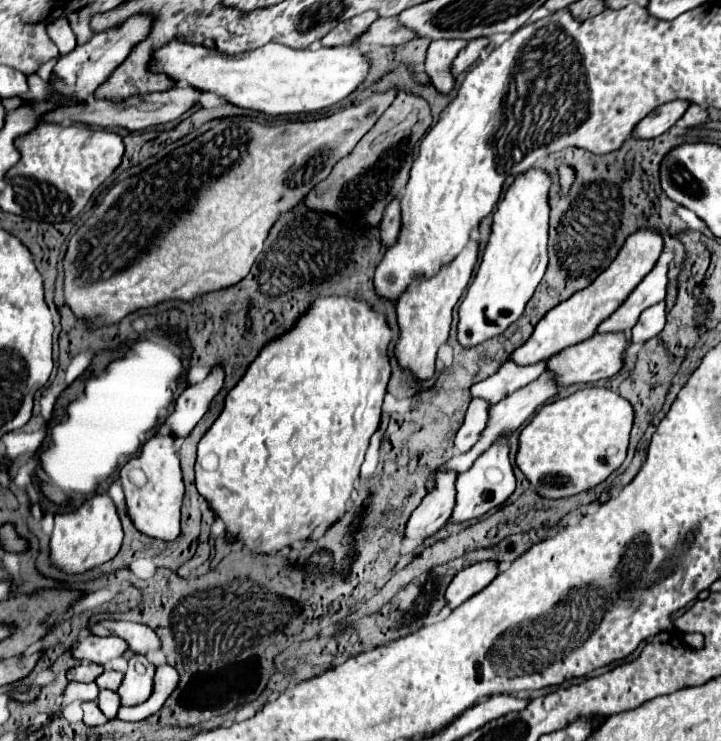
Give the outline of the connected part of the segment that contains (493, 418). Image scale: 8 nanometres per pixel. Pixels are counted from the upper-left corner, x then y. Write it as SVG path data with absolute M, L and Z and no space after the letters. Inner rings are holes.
M545 371L545 373L543 373L539 379L535 379L533 383L529 383L529 385L521 387L519 391L515 391L515 393L507 395L505 399L501 399L501 403L493 405L493 407L489 409L489 425L485 427L485 431L481 431L481 439L479 439L479 441L477 441L477 443L475 443L475 445L473 445L467 453L455 455L455 457L451 457L447 463L443 463L439 469L435 469L435 471L429 475L427 483L425 483L427 491L433 491L437 473L455 471L455 473L459 475L459 473L463 473L463 471L469 471L469 467L473 467L473 463L477 461L477 455L481 455L481 451L489 449L493 443L497 443L497 439L507 439L513 431L517 431L517 427L521 427L521 425L523 425L529 417L533 417L533 415L535 415L537 407L541 407L545 401L549 401L549 399L551 399L551 397L555 397L557 393L559 393L559 387L557 387L557 383L553 381L553 375L551 375L549 371Z

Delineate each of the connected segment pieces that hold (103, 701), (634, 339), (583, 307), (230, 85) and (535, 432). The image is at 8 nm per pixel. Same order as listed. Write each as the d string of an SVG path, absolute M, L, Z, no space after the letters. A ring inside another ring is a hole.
M101 691L97 703L99 703L99 709L105 713L107 719L117 717L117 711L121 707L121 699L115 695L115 691Z
M657 303L641 313L637 325L631 329L629 343L645 343L665 327L665 303Z
M637 231L633 235L629 235L629 239L625 241L625 245L621 247L619 255L615 257L615 261L585 289L577 291L575 295L571 295L565 303L559 303L557 307L553 307L535 327L533 335L527 339L527 343L523 343L521 347L517 347L509 359L513 359L513 363L521 363L521 365L529 365L529 363L539 363L545 361L549 357L553 357L555 353L559 353L561 349L585 341L591 335L595 335L597 325L609 317L611 313L617 311L617 307L629 297L629 293L637 287L637 283L653 269L655 261L659 259L663 249L663 239L657 231Z
M175 39L153 55L151 67L153 71L167 73L175 83L187 81L201 91L225 97L233 105L267 115L293 115L331 107L351 95L365 81L371 59L357 45L289 49L285 45L269 43L255 51L225 55L217 49Z
M585 387L565 399L543 405L521 431L517 465L531 481L531 487L547 499L571 497L593 489L625 461L633 421L633 405L617 391Z

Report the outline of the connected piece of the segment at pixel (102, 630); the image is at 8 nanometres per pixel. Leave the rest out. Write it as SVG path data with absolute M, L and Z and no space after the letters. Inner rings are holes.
M101 621L97 625L89 625L89 631L93 635L117 635L129 643L129 649L141 655L161 649L161 639L157 639L157 633L151 627L145 627L141 623Z

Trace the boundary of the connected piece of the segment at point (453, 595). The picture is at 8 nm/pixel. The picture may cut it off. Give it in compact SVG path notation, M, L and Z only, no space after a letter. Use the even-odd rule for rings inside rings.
M481 561L467 567L465 571L459 571L445 591L447 607L455 609L475 593L483 591L497 577L497 573L499 573L497 561Z

